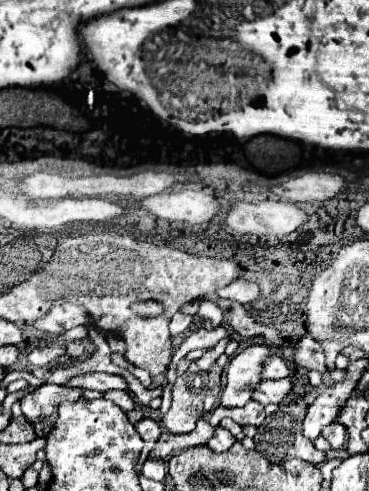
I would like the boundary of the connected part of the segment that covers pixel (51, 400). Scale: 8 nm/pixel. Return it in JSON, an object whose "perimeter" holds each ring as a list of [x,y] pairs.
{"perimeter":[[[42,385],[40,389],[24,395],[20,399],[24,417],[32,423],[38,437],[50,435],[58,419],[58,405],[65,401],[77,401],[82,397],[83,389],[60,387],[60,385]]]}

